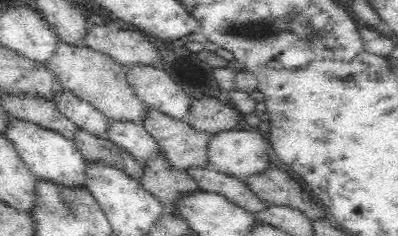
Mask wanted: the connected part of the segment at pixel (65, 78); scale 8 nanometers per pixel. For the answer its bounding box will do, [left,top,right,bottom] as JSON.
[44,41,148,124]

